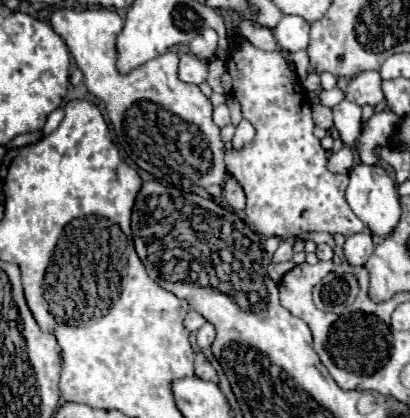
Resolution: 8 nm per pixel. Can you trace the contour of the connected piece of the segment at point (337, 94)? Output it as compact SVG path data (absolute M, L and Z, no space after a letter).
M334 88L334 90L322 90L322 94L314 100L314 102L322 102L324 106L328 106L328 108L334 108L338 102L342 102L344 100L344 94L342 94L342 90L338 90L338 88Z

